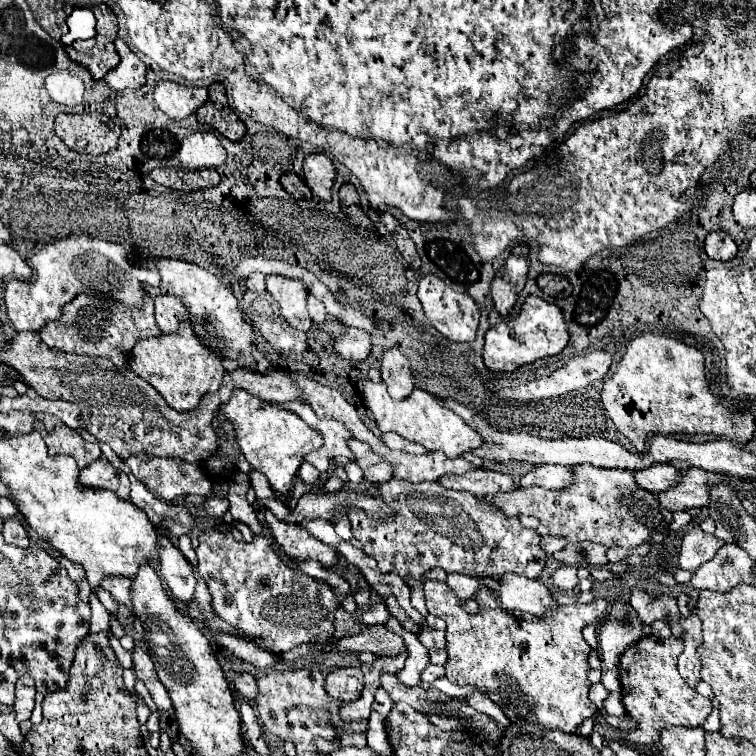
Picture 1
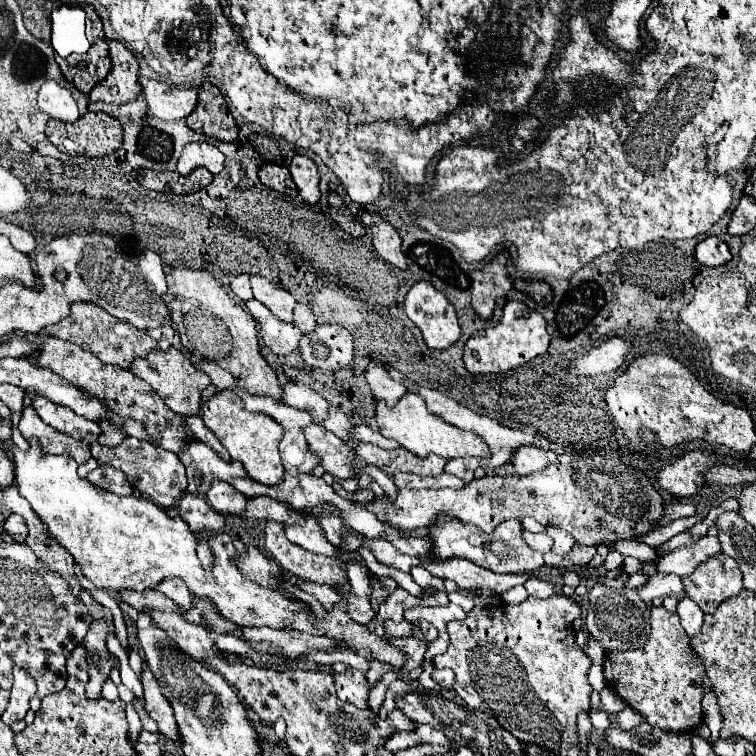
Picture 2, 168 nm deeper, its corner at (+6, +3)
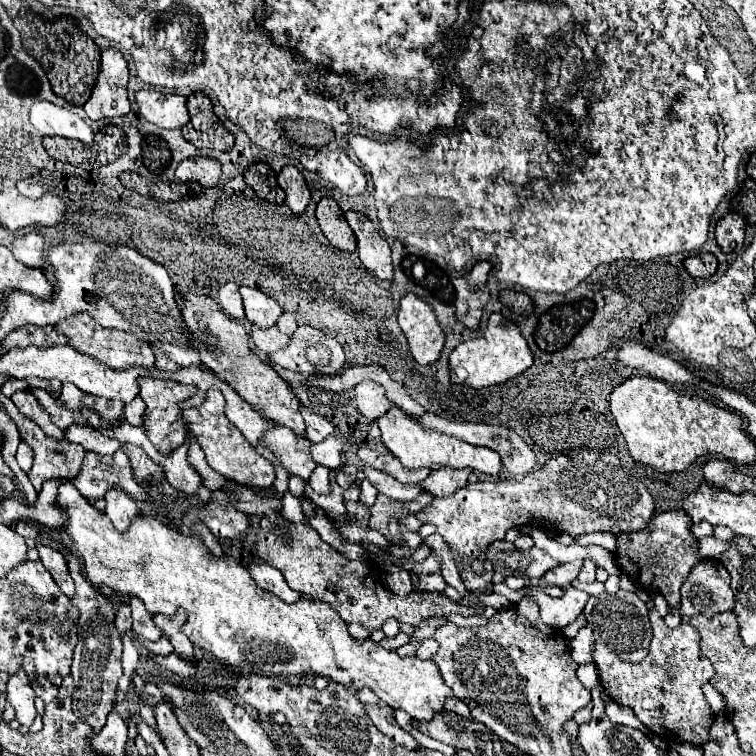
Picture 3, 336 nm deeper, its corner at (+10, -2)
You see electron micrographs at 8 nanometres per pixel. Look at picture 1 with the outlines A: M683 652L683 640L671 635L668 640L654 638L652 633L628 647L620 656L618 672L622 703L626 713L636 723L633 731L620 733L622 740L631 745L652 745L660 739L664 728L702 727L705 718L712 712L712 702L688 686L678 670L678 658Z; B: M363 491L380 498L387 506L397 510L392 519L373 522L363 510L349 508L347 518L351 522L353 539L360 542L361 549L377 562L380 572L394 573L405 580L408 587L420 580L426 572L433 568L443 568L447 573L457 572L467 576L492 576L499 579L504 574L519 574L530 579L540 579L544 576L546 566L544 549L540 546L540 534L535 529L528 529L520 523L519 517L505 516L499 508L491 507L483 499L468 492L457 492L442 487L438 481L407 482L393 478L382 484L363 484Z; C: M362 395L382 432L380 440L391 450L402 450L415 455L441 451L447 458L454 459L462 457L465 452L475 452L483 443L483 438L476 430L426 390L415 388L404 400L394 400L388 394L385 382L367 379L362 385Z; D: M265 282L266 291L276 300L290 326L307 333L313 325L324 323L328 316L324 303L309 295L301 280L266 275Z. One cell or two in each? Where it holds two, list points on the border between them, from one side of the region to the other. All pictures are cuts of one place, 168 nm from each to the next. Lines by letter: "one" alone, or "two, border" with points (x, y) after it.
A: one
B: one
C: two, border (382, 433), (389, 431), (398, 433), (429, 450)
D: two, border (309, 295), (306, 298), (306, 308), (312, 325)

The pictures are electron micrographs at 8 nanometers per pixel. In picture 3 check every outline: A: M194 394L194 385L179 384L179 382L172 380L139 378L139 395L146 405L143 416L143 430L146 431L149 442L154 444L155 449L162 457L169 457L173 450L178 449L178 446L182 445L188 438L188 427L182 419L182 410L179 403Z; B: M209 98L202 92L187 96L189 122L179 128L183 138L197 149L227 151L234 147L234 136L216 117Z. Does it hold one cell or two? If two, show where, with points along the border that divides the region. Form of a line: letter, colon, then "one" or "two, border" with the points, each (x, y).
A: one
B: one

